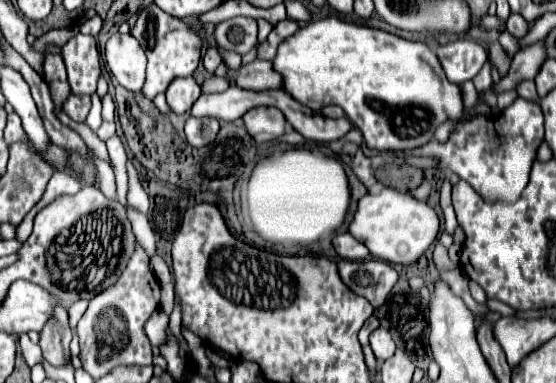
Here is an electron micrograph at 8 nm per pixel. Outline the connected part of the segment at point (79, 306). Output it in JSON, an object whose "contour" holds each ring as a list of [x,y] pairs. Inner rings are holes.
{"contour":[[[80,300],[80,302],[74,302],[70,308],[68,308],[68,314],[70,314],[70,327],[75,330],[78,324],[78,318],[84,314],[84,310],[88,308],[88,302],[86,300]]]}

